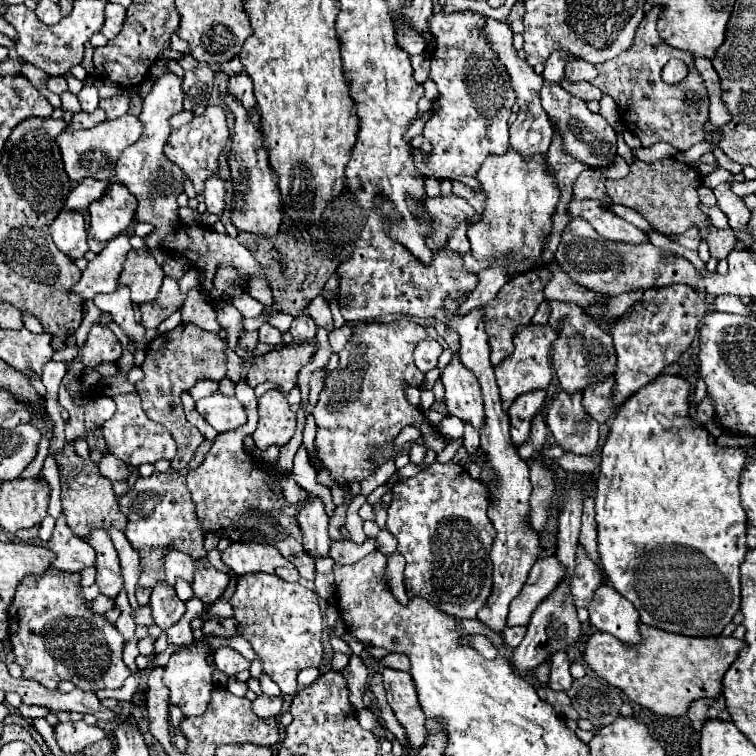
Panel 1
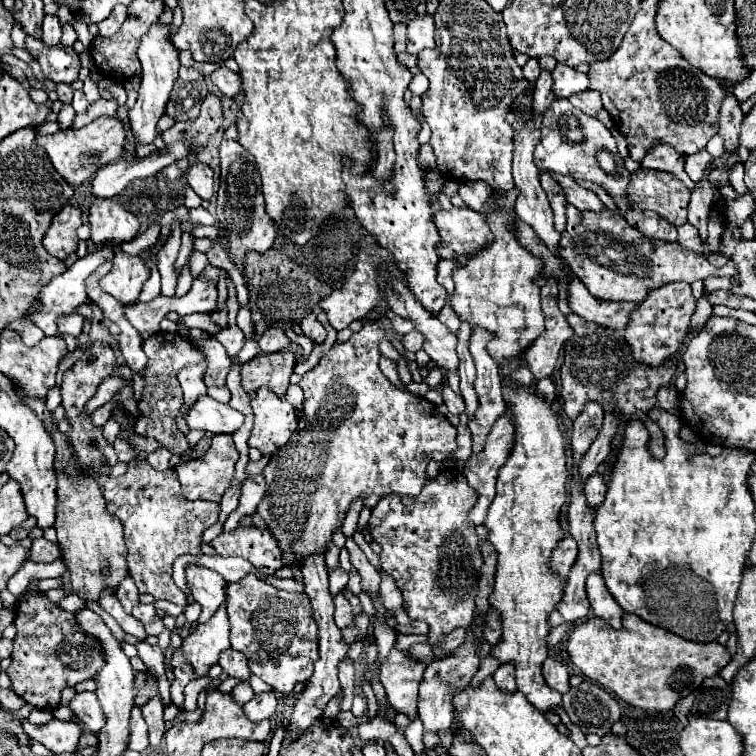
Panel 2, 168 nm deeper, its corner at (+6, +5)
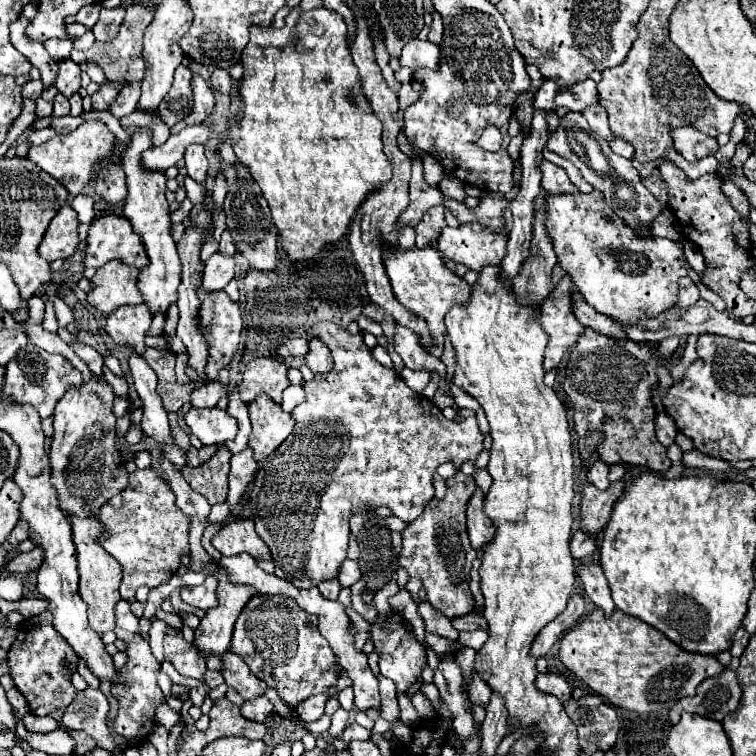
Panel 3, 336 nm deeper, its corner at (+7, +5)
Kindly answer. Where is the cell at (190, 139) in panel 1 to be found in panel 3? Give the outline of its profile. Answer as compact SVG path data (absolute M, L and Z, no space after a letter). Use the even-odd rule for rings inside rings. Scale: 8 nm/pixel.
M193 73L193 77L191 77L193 81L193 111L183 119L183 121L179 121L173 129L171 129L171 133L177 133L177 131L181 131L183 127L189 127L189 125L193 125L193 123L203 123L209 115L211 115L211 111L213 111L213 107L215 107L215 97L213 97L213 91L209 89L209 85L205 83L205 79L201 77L201 75L197 75L197 73Z

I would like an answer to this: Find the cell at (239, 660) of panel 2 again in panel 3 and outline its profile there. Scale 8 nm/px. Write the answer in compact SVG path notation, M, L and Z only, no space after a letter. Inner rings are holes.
M229 651L221 655L221 661L223 661L223 667L221 667L221 673L225 677L225 683L233 689L237 689L237 693L243 697L243 699L253 699L257 695L263 695L265 693L265 683L255 677L249 667L243 663L241 657L237 655L231 655Z

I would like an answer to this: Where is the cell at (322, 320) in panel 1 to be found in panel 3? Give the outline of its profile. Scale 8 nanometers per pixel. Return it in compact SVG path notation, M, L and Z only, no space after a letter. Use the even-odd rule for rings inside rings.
M313 339L313 341L309 341L309 343L311 343L311 351L309 351L309 355L305 357L307 367L309 367L315 375L329 373L329 371L333 369L333 357L329 355L325 343L321 343L319 339Z

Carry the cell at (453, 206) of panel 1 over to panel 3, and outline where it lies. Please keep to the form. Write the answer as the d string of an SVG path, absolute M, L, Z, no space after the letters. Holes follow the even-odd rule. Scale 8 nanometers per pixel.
M463 223L457 229L445 227L439 241L443 257L463 263L473 271L481 271L487 265L499 265L507 255L507 237L491 233L479 223Z

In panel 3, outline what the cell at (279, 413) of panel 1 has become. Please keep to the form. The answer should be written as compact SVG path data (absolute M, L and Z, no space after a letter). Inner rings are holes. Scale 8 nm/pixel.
M259 395L249 405L249 419L253 431L249 435L249 447L253 449L255 461L271 455L293 431L293 417L281 409L281 405L273 403L267 395Z

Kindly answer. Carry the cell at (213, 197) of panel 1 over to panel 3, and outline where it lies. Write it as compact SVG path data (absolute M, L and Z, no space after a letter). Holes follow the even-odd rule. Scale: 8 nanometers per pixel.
M189 145L185 151L185 167L187 173L197 181L205 183L207 179L207 159L205 159L205 147L203 145Z

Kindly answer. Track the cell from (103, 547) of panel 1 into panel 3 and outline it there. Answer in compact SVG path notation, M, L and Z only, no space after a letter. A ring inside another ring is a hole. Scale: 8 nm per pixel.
M115 629L115 635L119 639L125 641L127 645L127 663L119 669L119 675L121 675L121 681L111 689L111 695L119 701L119 711L117 711L117 717L115 721L107 721L107 727L121 735L127 743L131 745L139 745L143 741L147 741L147 737L153 733L153 727L155 727L155 711L161 703L165 703L165 695L161 691L161 687L157 685L157 673L161 669L161 665L157 663L157 659L153 657L151 649L149 649L149 643L145 639L141 639L141 635L133 635L125 629Z

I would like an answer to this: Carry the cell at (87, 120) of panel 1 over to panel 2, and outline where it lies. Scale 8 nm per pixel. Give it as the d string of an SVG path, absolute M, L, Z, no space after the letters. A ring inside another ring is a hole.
M98 99L98 101L94 101L92 105L88 105L88 109L86 109L84 113L76 115L72 127L80 129L80 127L92 123L94 119L98 119L98 117L102 117L102 115L110 115L110 117L114 117L114 115L116 115L116 109L118 109L116 99Z

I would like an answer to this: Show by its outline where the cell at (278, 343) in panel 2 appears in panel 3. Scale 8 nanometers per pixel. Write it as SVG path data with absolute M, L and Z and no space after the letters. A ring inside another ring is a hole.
M305 337L289 339L277 349L279 359L289 359L289 357L305 357L309 353L309 341Z

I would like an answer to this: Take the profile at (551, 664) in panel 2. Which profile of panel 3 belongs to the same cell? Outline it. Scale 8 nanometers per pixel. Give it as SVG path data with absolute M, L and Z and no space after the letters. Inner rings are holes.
M545 673L545 675L537 675L535 679L535 687L541 691L541 693L549 693L549 695L555 695L561 703L567 703L571 697L571 687L569 683L565 681L565 677L561 675L555 675L555 673Z

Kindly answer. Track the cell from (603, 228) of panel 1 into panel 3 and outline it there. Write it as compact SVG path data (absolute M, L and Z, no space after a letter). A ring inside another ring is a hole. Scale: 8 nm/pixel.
M543 159L541 163L541 173L543 173L543 179L541 179L541 187L545 187L547 193L561 193L561 191L577 191L577 187L569 181L569 177L565 175L565 169L563 167L557 167L549 161Z

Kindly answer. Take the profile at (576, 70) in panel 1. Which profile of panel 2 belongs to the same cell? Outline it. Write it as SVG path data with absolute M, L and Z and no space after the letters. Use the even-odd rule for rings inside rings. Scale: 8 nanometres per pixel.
M564 63L556 65L556 69L552 71L552 79L554 79L554 95L556 97L570 97L578 91L588 89L588 85L590 85L586 73L566 67Z

